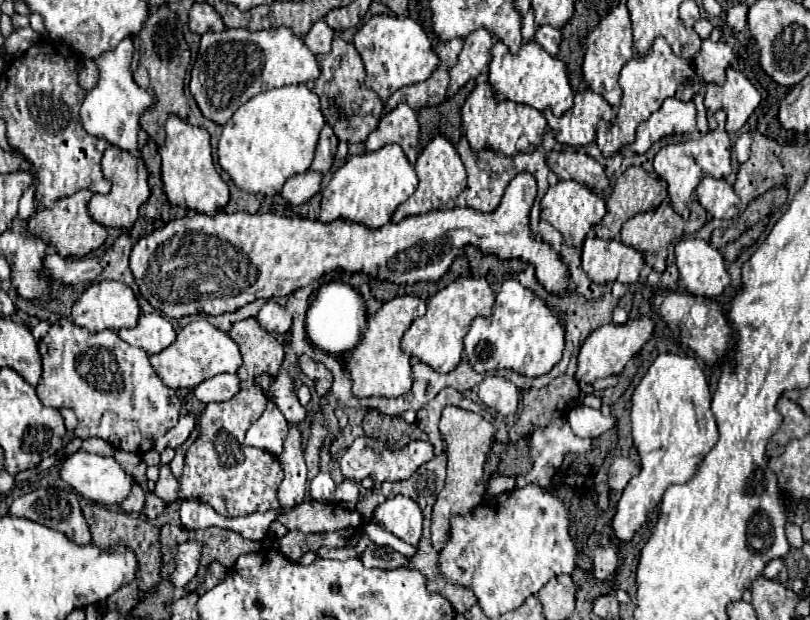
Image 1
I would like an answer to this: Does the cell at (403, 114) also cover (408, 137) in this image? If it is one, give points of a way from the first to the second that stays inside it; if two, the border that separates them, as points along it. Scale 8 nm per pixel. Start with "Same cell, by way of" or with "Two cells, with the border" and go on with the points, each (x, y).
Same cell, by way of (411, 118)

